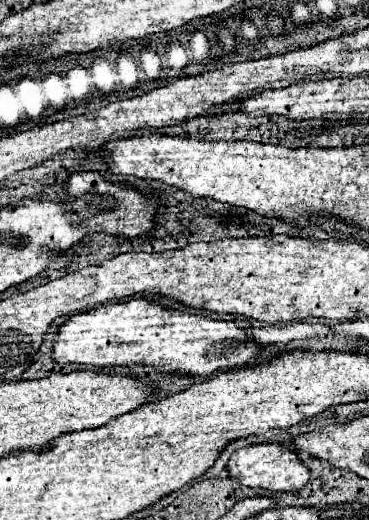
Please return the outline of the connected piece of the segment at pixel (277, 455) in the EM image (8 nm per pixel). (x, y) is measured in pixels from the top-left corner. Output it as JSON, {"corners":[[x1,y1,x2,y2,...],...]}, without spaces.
{"corners":[[253,444,253,446,239,448,229,458,227,468,229,468,229,476,235,482,251,488,273,490,273,492,299,492,311,480,311,470,299,460,299,456,277,444]]}

